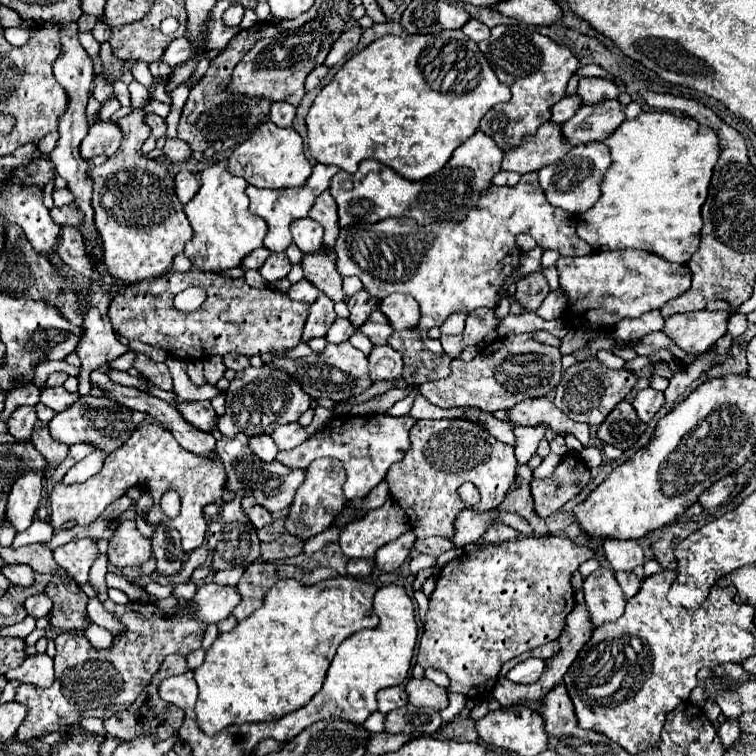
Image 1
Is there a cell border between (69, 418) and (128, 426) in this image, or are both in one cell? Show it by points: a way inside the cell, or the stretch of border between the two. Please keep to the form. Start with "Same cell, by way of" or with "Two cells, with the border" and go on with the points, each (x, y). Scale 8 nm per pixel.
Same cell, by way of (76, 411)

